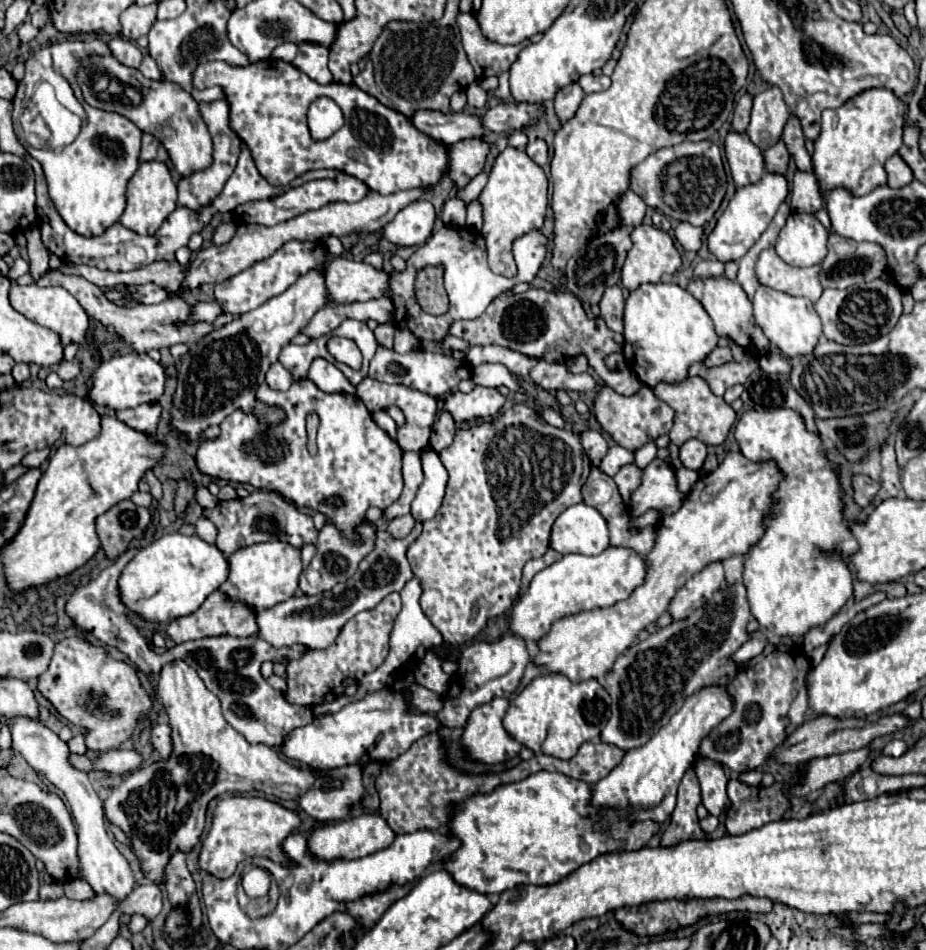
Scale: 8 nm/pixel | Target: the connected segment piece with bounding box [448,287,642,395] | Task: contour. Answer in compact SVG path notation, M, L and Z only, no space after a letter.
M530 289L522 295L516 295L512 291L496 297L484 315L476 319L460 319L454 321L450 335L466 339L470 345L500 345L514 351L520 351L528 357L544 359L544 361L568 361L570 357L576 357L580 353L588 355L590 367L602 377L602 381L612 387L620 395L636 395L642 387L640 379L632 373L618 373L610 371L604 365L604 357L612 351L622 351L624 335L614 333L608 329L602 317L590 319L580 303L580 299L574 293L550 293L544 289Z

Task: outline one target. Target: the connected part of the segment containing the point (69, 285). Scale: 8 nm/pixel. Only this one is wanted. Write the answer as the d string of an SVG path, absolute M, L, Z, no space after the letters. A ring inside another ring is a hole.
M46 271L38 281L36 281L40 287L48 287L48 285L60 285L64 289L68 289L76 299L78 303L86 309L86 313L94 319L98 319L110 333L116 333L116 335L122 335L126 339L126 343L130 343L138 353L146 353L150 349L162 349L162 347L172 347L176 343L186 343L186 345L192 345L196 343L198 339L202 339L204 335L208 335L210 331L214 329L220 329L224 325L228 325L234 315L232 313L222 313L218 319L214 319L212 323L208 321L194 321L194 323L188 323L188 319L192 317L192 305L186 303L182 297L172 297L172 299L166 299L164 303L158 303L158 305L142 305L142 303L136 303L134 307L118 307L114 303L110 303L106 297L104 297L104 291L100 287L96 287L94 283L88 283L86 279L80 279L76 275L66 275L66 273L60 273L60 271Z

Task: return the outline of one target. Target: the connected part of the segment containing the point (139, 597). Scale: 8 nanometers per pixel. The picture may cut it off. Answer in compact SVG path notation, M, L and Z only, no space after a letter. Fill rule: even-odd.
M170 533L170 535L156 539L152 545L140 549L136 553L136 557L126 565L126 569L122 571L122 577L120 577L120 595L124 599L124 605L130 611L140 613L148 621L164 623L164 621L194 613L206 601L206 597L210 593L220 589L220 585L228 579L228 575L230 575L230 563L216 545L206 543L198 535L188 537L182 533Z

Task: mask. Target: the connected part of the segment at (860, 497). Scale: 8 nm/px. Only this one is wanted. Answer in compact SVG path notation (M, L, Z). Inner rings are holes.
M856 475L852 485L854 485L854 499L862 507L868 507L880 489L880 483L870 479L868 475Z

